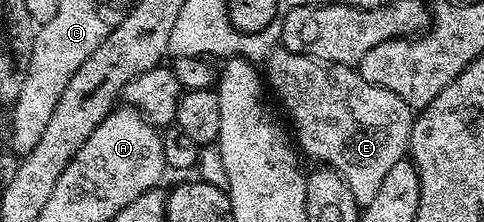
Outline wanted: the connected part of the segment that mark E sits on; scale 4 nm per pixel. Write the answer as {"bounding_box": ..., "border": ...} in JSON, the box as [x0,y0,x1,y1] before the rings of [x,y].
{"bounding_box":[266,46,413,204],"border":[[[277,46],[268,56],[266,67],[267,83],[288,111],[287,123],[290,128],[292,123],[299,151],[317,160],[317,165],[333,168],[350,186],[357,204],[369,204],[382,187],[390,166],[405,159],[413,109],[398,94],[366,82],[355,67],[346,64],[330,64]]]}

